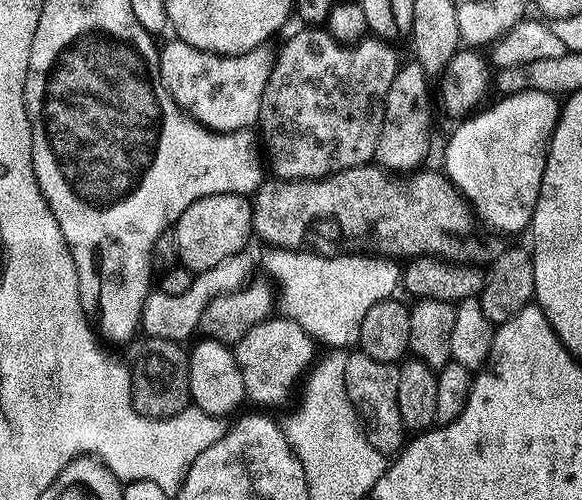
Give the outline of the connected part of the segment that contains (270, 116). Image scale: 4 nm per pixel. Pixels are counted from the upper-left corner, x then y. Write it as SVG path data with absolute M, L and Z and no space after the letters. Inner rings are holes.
M322 27L300 29L295 37L287 39L282 54L277 54L260 103L257 128L269 172L271 169L275 178L296 181L330 177L345 169L371 164L384 125L385 99L400 66L397 51L389 40L374 35L357 43L343 43Z

